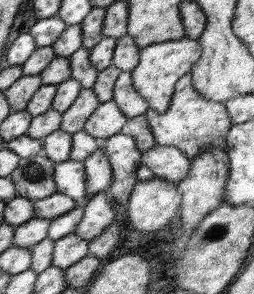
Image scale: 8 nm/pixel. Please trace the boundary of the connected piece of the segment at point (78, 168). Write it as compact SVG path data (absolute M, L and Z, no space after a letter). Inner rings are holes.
M71 160L55 163L53 176L56 192L69 196L76 204L84 207L86 196L86 176L83 162Z

